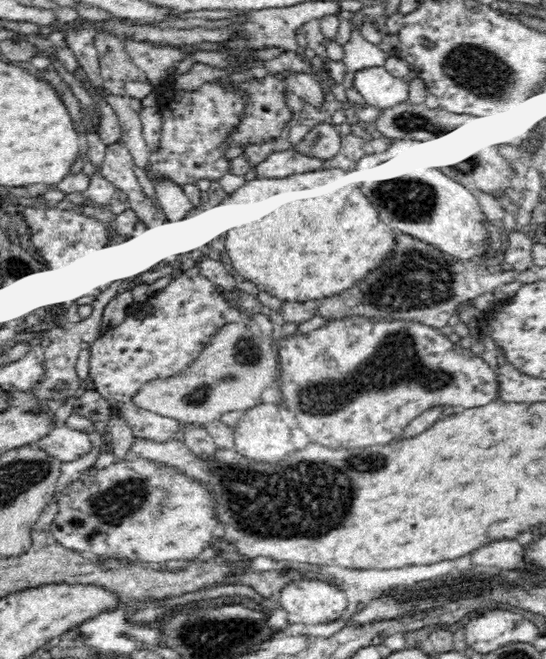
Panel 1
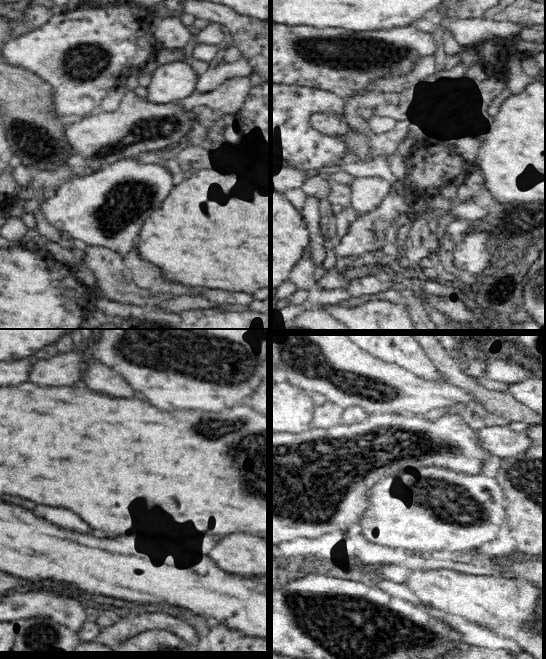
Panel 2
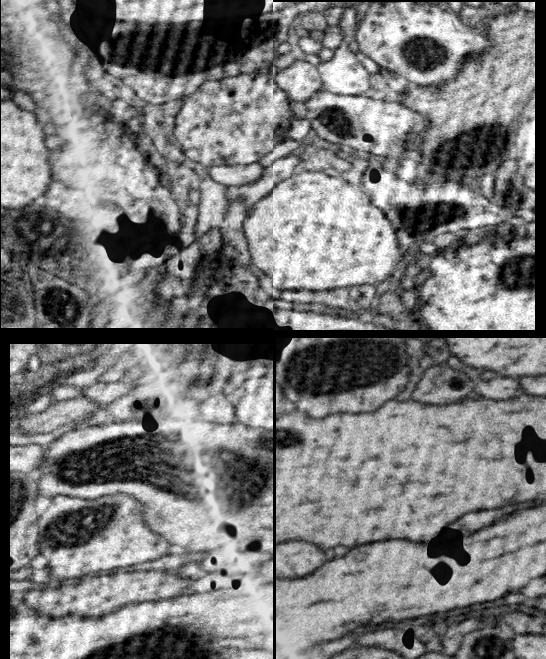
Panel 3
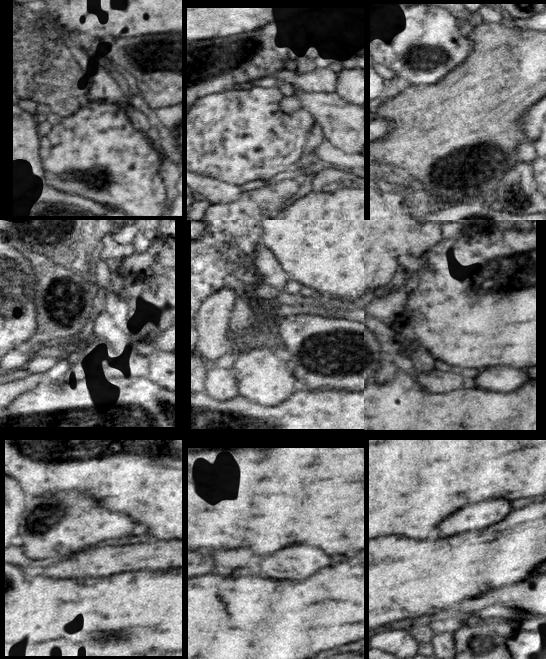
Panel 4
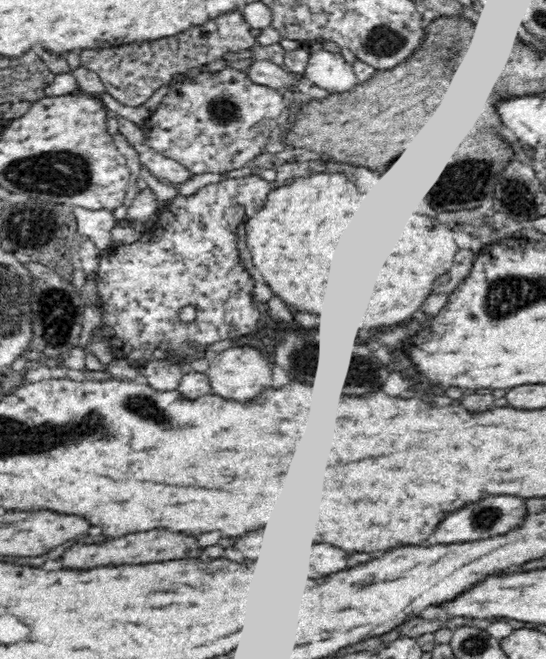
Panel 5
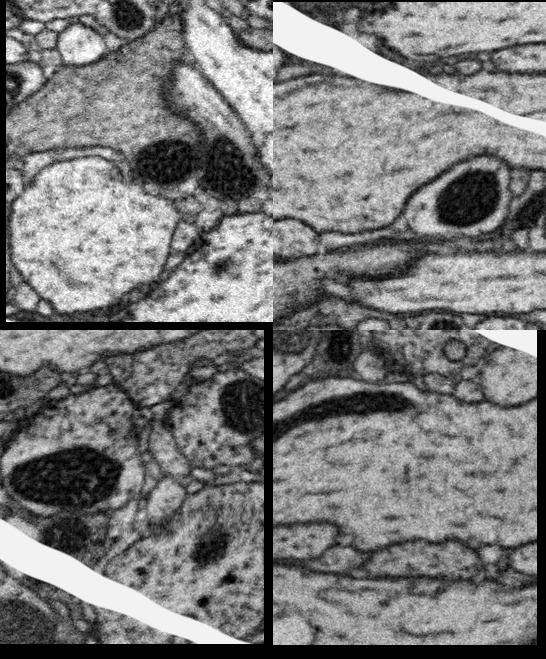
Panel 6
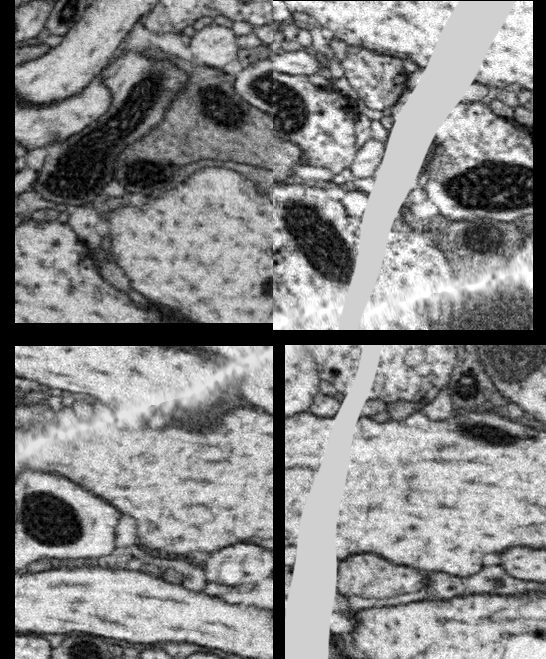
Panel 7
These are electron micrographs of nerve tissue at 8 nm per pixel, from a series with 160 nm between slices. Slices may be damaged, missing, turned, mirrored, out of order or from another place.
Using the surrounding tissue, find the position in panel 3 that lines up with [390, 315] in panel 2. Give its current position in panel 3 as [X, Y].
[149, 309]

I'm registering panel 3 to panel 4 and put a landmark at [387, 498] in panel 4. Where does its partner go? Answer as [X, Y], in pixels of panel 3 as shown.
[383, 500]

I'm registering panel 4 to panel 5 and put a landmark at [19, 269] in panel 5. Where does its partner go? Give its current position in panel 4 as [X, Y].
[37, 267]

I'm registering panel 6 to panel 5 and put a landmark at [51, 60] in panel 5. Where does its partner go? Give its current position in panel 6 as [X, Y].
[67, 361]

